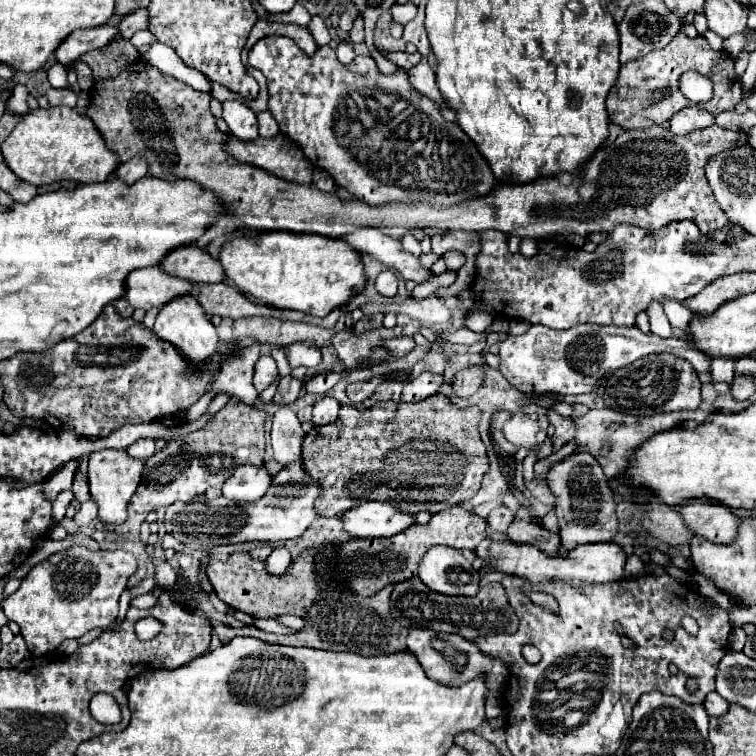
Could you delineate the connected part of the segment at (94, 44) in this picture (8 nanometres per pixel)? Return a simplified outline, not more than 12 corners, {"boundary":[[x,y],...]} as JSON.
{"boundary":[[113,24],[77,30],[55,58],[67,66],[85,52],[111,44]]}

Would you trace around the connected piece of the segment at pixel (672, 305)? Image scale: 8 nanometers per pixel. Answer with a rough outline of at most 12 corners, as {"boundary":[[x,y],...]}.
{"boundary":[[663,302],[673,336],[685,334],[691,312],[681,302]]}

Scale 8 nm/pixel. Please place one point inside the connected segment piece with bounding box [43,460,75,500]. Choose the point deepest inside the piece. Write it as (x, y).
(62, 479)

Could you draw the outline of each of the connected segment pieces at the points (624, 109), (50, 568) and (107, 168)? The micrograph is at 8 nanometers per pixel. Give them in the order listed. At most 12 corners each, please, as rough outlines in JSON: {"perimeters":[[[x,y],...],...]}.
{"perimeters":[[[703,36],[621,66],[607,98],[623,130],[665,124],[695,104],[679,78],[713,82],[697,106],[713,114],[741,102],[733,58]],[[71,546],[33,566],[1,608],[27,650],[113,624],[137,568]],[[39,108],[1,144],[33,186],[103,182],[119,166],[93,120]]]}

